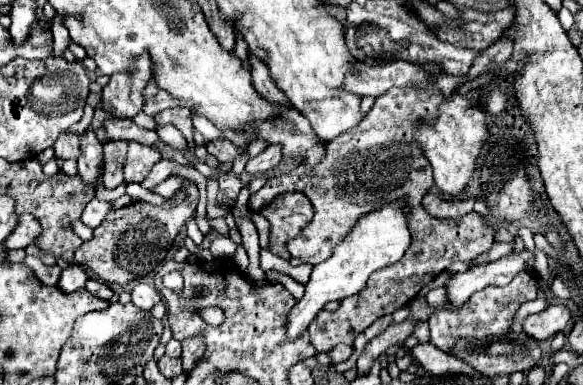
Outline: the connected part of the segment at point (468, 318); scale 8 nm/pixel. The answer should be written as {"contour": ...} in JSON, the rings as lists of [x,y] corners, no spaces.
{"contour":[[[516,275],[506,287],[486,287],[474,293],[460,309],[440,309],[434,311],[428,319],[430,323],[430,343],[440,351],[450,353],[460,339],[484,339],[506,335],[512,327],[512,319],[524,301],[536,297],[538,277],[534,275]]]}

